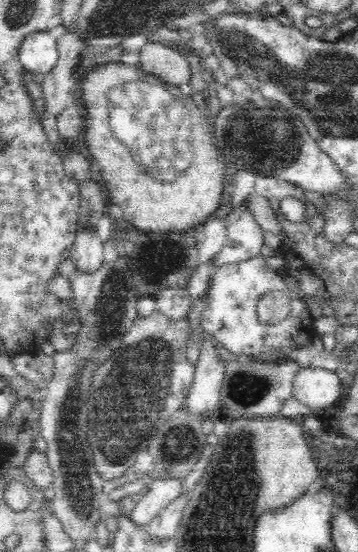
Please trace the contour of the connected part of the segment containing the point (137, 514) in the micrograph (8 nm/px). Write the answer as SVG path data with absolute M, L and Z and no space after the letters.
M171 477L155 479L149 484L149 488L144 491L144 495L129 514L131 522L135 526L147 526L148 522L159 515L159 511L163 510L172 500L178 497L183 488L185 478Z

